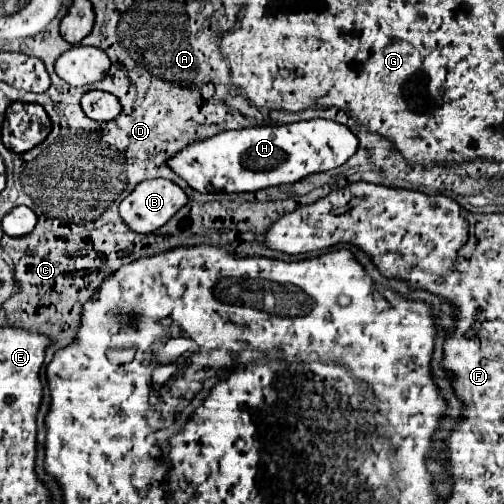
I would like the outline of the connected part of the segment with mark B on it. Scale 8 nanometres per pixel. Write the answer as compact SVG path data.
M169 179L141 181L119 205L121 219L137 233L153 233L163 227L189 197Z

